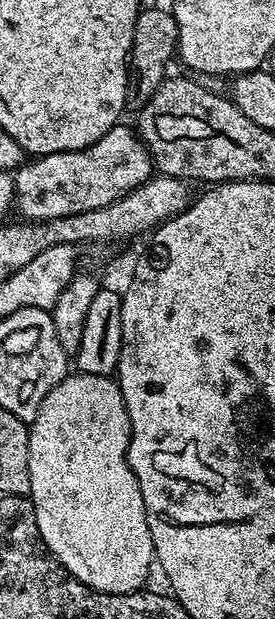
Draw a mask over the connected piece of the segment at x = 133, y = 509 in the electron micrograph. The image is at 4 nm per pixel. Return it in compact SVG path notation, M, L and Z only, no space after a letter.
M72 372L64 377L49 395L41 403L37 415L29 423L29 487L31 502L37 515L37 527L39 534L43 536L43 542L47 550L52 553L62 565L72 573L81 583L85 583L91 589L102 593L137 593L144 588L143 585L150 575L150 565L153 565L155 548L153 539L149 535L149 523L145 511L145 499L141 499L141 487L137 483L137 475L133 475L131 465L127 461L127 448L131 442L131 420L125 407L125 399L121 395L121 387L114 376L102 377L101 375L89 375L88 373Z

